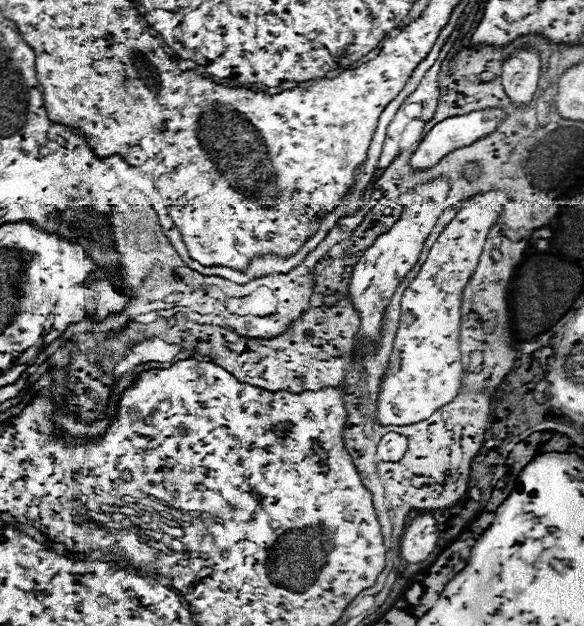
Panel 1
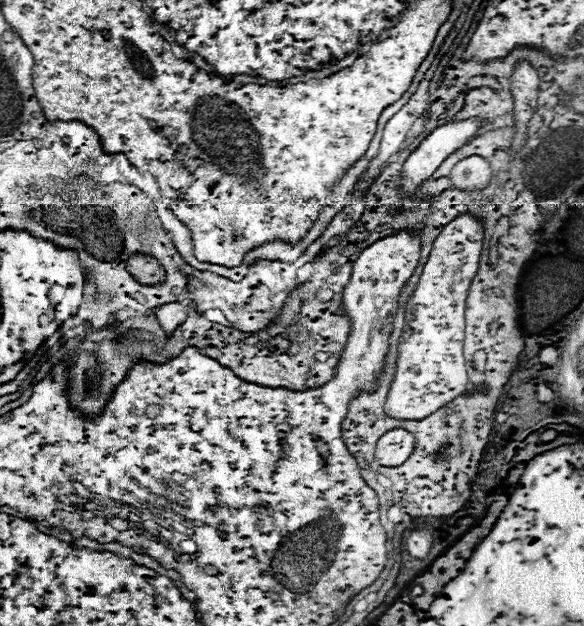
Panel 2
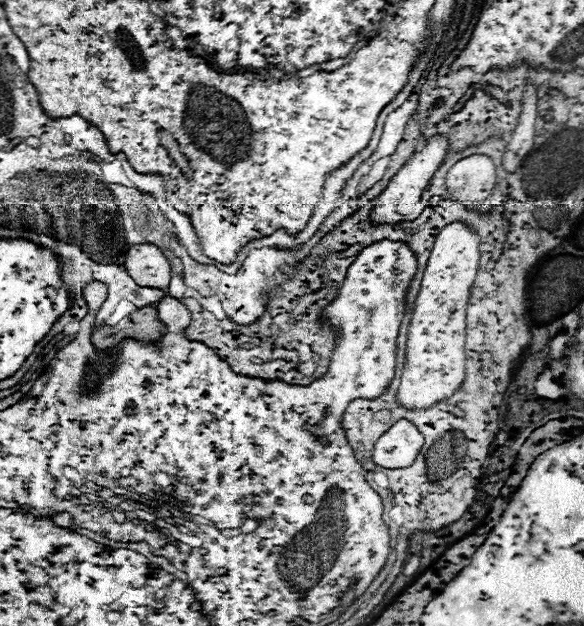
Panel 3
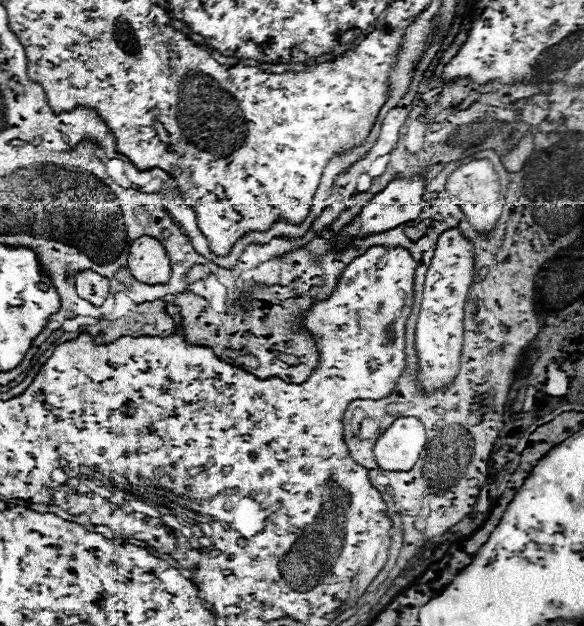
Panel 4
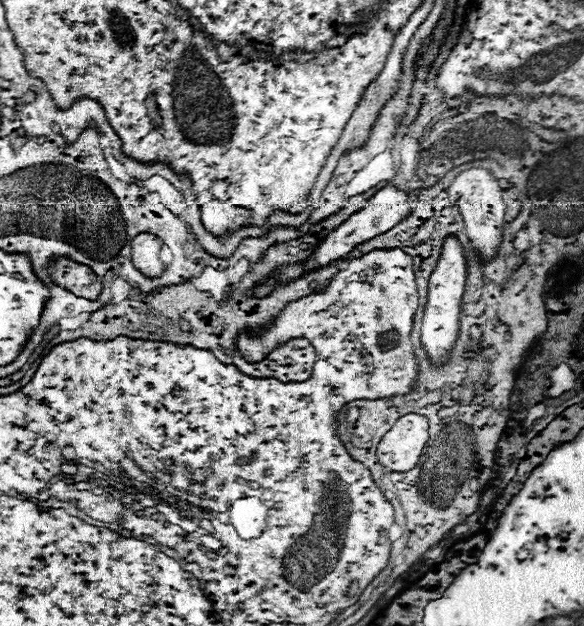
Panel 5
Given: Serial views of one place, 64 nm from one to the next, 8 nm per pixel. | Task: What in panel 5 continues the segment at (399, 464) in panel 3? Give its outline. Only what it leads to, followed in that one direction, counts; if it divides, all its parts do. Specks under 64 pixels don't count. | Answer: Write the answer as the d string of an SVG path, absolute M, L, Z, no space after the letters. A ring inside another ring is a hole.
M422 414L400 416L376 448L378 462L392 472L408 472L418 464L428 440L428 418Z

